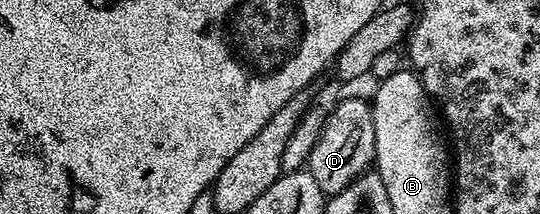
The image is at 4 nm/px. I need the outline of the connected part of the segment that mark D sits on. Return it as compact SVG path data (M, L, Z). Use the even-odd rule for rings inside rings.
M364 100L337 101L338 105L329 109L324 134L316 142L310 155L308 170L316 178L316 186L327 196L332 197L344 186L348 186L374 164L376 130L374 129L374 109Z

